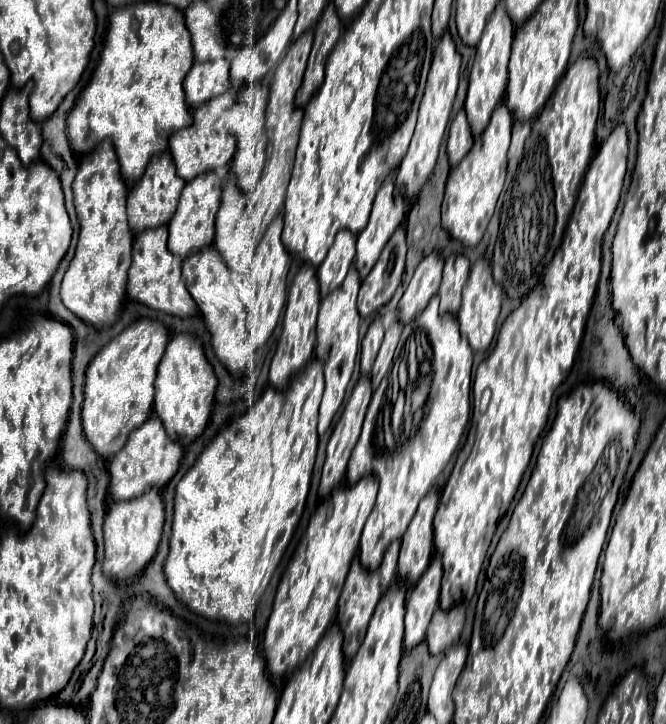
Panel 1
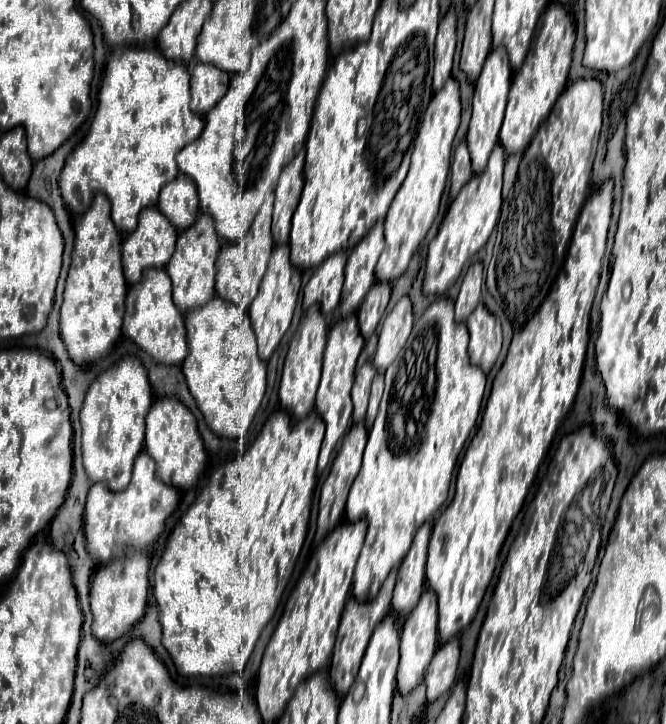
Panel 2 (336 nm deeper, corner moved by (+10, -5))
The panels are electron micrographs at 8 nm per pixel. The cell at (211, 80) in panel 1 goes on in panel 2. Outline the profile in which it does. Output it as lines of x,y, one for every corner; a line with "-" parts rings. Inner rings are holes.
196,63
190,75
192,75
190,77
190,93
192,93
190,107
194,109
194,113
206,115
216,105
216,101
226,93
230,75
220,71
214,65
204,65
204,63

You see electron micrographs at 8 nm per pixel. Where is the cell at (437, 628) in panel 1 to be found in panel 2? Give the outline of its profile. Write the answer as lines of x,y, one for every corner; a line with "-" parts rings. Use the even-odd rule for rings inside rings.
456,637
454,641
446,641
446,645
438,647
438,653
434,653
434,661
430,661
430,669
426,669
424,677
424,683
428,687
428,701
438,699
452,687
458,669
458,657
460,643

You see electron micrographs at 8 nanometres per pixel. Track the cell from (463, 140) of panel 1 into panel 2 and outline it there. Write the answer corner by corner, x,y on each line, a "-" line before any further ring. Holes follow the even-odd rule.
462,141
452,157
452,165
450,165
450,197
456,197
458,191
462,189
462,185
466,181
470,181
472,177
472,167
470,167
470,155
468,155
468,147
466,141

